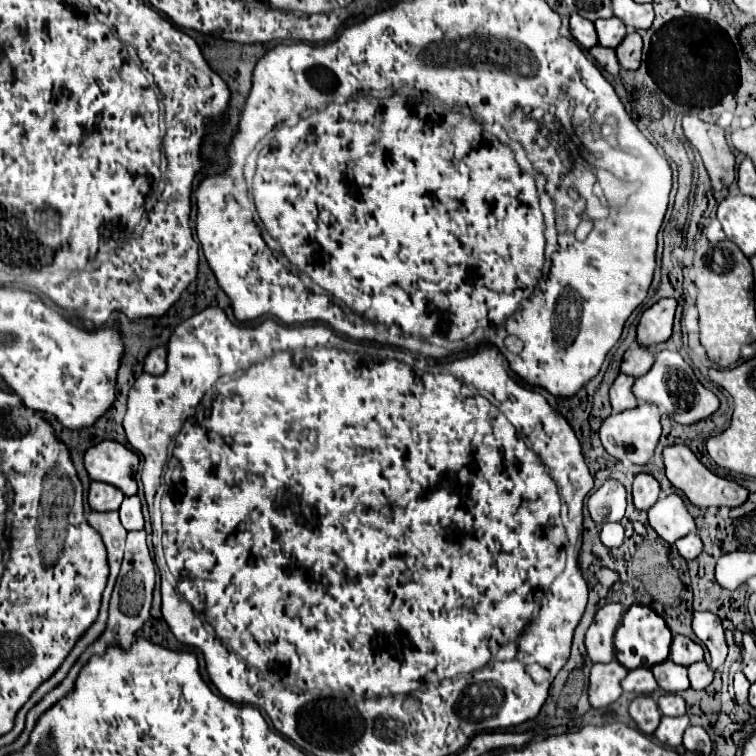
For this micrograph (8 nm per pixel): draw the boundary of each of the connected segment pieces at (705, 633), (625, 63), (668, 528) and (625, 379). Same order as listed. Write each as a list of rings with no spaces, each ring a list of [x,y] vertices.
[[[694,611],[694,619],[692,619],[692,629],[694,635],[708,647],[712,663],[712,669],[718,669],[728,655],[728,645],[724,639],[724,627],[718,615],[710,613],[710,611]]]
[[[630,31],[616,47],[616,57],[624,69],[638,69],[642,57],[642,37],[636,31]]]
[[[676,493],[662,495],[656,501],[656,505],[648,509],[648,521],[652,529],[670,545],[686,537],[688,533],[696,531],[696,523],[692,515],[688,513],[684,501]]]
[[[618,375],[616,381],[610,387],[610,405],[612,405],[612,413],[622,413],[628,411],[632,407],[636,407],[636,397],[632,395],[630,387],[632,387],[634,379],[628,375]]]

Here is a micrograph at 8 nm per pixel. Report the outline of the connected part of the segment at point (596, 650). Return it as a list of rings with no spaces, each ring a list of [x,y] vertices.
[[[610,603],[610,605],[604,605],[602,609],[598,609],[598,613],[586,633],[586,651],[594,663],[608,663],[614,659],[612,637],[614,637],[614,631],[616,631],[624,611],[626,611],[626,607],[620,603]]]

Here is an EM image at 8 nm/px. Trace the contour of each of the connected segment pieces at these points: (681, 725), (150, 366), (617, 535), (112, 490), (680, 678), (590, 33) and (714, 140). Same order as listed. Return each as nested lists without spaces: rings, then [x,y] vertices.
[[[682,715],[682,717],[662,717],[662,721],[660,721],[658,729],[654,731],[654,735],[664,745],[678,747],[678,745],[682,745],[682,735],[684,735],[684,729],[688,725],[690,725],[688,715]]]
[[[156,347],[146,355],[144,371],[150,375],[162,375],[166,371],[166,347]]]
[[[606,523],[602,527],[602,533],[600,533],[600,539],[602,543],[608,547],[608,549],[616,549],[622,545],[624,541],[624,529],[620,523]]]
[[[100,481],[90,483],[88,503],[90,503],[92,511],[118,511],[122,499],[124,499],[124,495],[114,485],[100,483]]]
[[[666,659],[664,663],[658,663],[652,667],[652,673],[658,681],[658,685],[668,693],[680,693],[690,687],[686,667],[676,665],[672,659]]]
[[[572,13],[572,17],[570,17],[570,33],[586,49],[590,49],[590,47],[594,47],[598,43],[594,23],[582,19],[578,13]]]
[[[694,115],[682,119],[684,135],[692,147],[700,153],[702,163],[708,171],[714,191],[722,191],[734,181],[734,155],[724,139],[724,131],[718,125],[704,123]]]

